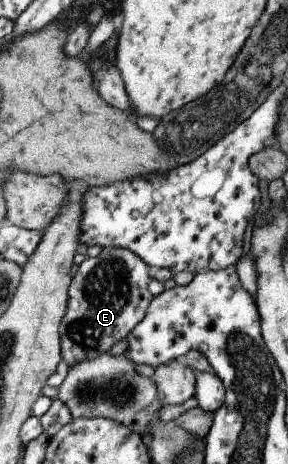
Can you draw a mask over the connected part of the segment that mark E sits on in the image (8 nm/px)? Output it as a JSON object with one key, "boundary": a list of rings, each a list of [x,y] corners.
{"boundary":[[[121,247],[101,248],[95,258],[84,259],[78,265],[70,278],[66,310],[59,326],[61,359],[68,368],[82,359],[105,354],[133,330],[153,297],[147,288],[149,279],[150,268]]]}

